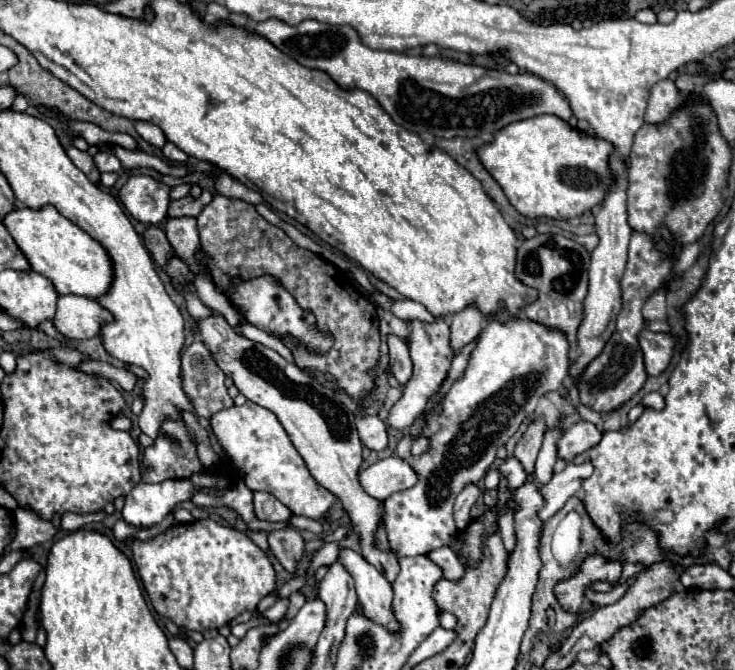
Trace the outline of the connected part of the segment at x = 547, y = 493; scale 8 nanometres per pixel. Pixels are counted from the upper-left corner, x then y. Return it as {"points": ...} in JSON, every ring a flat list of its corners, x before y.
{"points":[[567,463,567,467,553,475,551,481,541,487,541,495,545,499,545,505,541,511,537,511,537,517,545,523,549,521,565,503,571,495,575,495,581,489,581,481,585,477,589,477,593,473,591,463,583,463,583,465,575,465,575,463]]}

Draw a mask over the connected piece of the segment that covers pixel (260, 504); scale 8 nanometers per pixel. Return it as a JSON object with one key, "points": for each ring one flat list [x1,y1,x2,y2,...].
{"points":[[255,491,253,493,253,503,255,503,255,515,259,519,267,519,267,521,279,521,279,523,287,523,291,519,291,511,289,507,285,507,277,497,265,493,265,491]]}

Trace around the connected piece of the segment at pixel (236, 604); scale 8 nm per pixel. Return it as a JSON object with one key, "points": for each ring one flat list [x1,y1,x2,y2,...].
{"points":[[211,517,187,525,173,525,157,537,151,537,147,541,135,541,131,549,139,577,151,599,153,609,161,617,169,617,171,621,175,621,179,627,195,629,199,633,203,633,205,629,219,629,239,613,253,611,257,603,275,587,275,571,267,555,245,533,232,527,221,526]]}

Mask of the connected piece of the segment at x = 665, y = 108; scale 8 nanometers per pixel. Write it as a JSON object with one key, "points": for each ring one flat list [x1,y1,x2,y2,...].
{"points":[[663,79,651,91,645,121,647,123,663,123,671,115,673,107,679,107,685,101,687,101,687,95,683,95,671,79]]}

